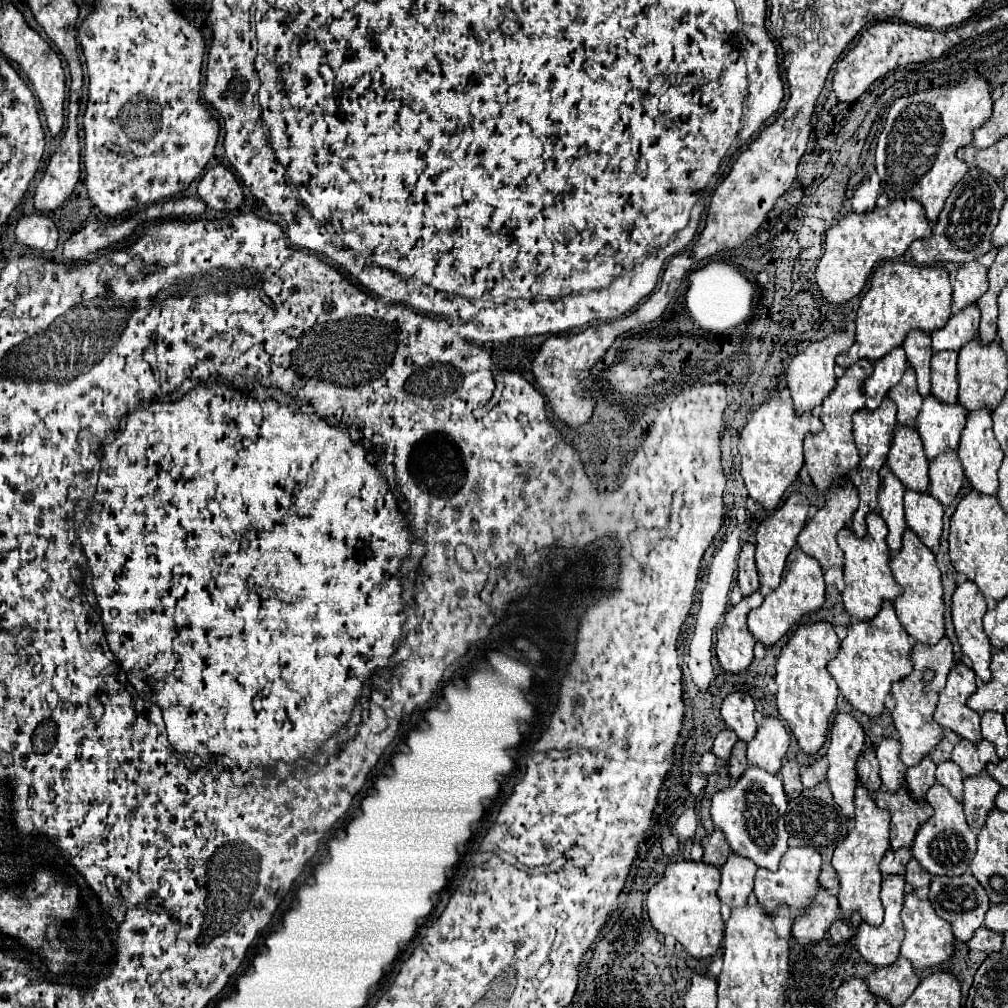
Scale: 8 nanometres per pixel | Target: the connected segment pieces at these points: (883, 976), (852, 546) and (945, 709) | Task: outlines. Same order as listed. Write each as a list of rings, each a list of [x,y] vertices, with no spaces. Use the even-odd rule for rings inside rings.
[[[902,955],[898,957],[898,961],[894,961],[894,965],[874,969],[866,981],[870,991],[880,999],[888,999],[892,1007],[906,1003],[906,999],[920,983],[914,973],[914,967]]]
[[[876,511],[868,513],[866,529],[868,531],[864,537],[854,535],[854,531],[848,527],[842,529],[842,533],[838,533],[838,545],[844,551],[844,583],[846,583],[846,587],[842,591],[842,603],[844,603],[844,609],[852,617],[862,619],[862,621],[872,619],[880,611],[880,605],[884,599],[894,601],[902,593],[900,585],[894,581],[890,565],[888,565],[888,559],[890,559],[890,549],[886,545],[888,529],[886,529],[886,523],[880,517],[880,513],[876,513]]]
[[[956,663],[952,665],[950,673],[948,673],[948,681],[942,689],[942,693],[938,693],[938,705],[934,711],[934,721],[940,727],[952,729],[954,733],[958,733],[960,737],[968,739],[968,741],[982,741],[982,733],[980,733],[980,713],[974,713],[968,705],[966,699],[976,691],[976,675],[974,671],[964,665],[964,663]]]

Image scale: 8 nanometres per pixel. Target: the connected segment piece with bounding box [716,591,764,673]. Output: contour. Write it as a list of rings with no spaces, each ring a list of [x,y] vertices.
[[[752,593],[738,605],[732,605],[724,615],[724,625],[716,631],[716,655],[720,665],[730,673],[740,673],[752,663],[754,635],[748,629],[746,615],[750,609],[762,605],[764,595]]]

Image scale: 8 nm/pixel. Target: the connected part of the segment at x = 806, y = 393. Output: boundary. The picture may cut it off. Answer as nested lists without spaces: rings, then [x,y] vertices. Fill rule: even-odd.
[[[834,331],[828,337],[810,343],[802,353],[798,353],[790,361],[788,371],[786,371],[786,379],[788,379],[788,387],[790,387],[790,395],[792,395],[796,413],[812,411],[816,405],[820,405],[824,401],[824,397],[828,397],[828,393],[836,385],[836,373],[834,373],[836,355],[848,351],[852,343],[854,343],[854,331],[852,333],[850,331]]]

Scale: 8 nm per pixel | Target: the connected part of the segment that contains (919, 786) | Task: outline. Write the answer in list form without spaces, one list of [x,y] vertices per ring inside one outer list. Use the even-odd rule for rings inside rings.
[[[924,757],[918,765],[908,767],[906,783],[908,783],[908,789],[910,789],[912,797],[918,799],[918,797],[926,795],[926,791],[936,783],[934,771],[936,771],[936,765],[928,757]]]

